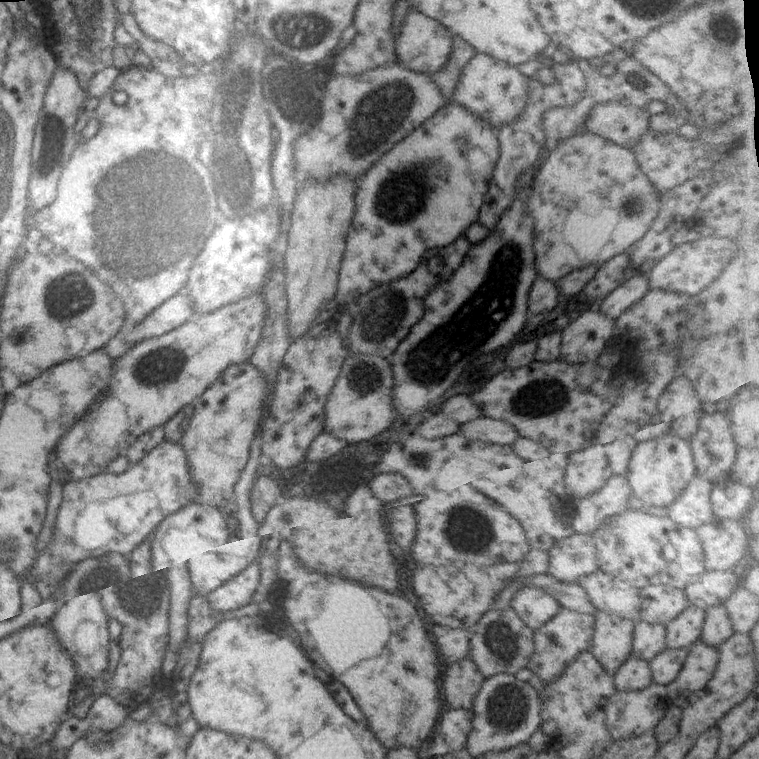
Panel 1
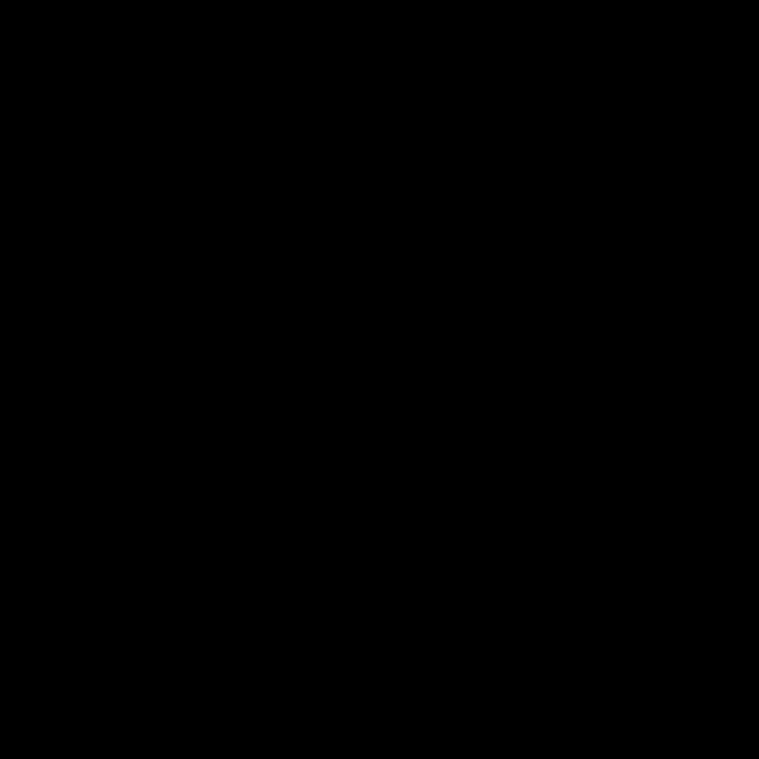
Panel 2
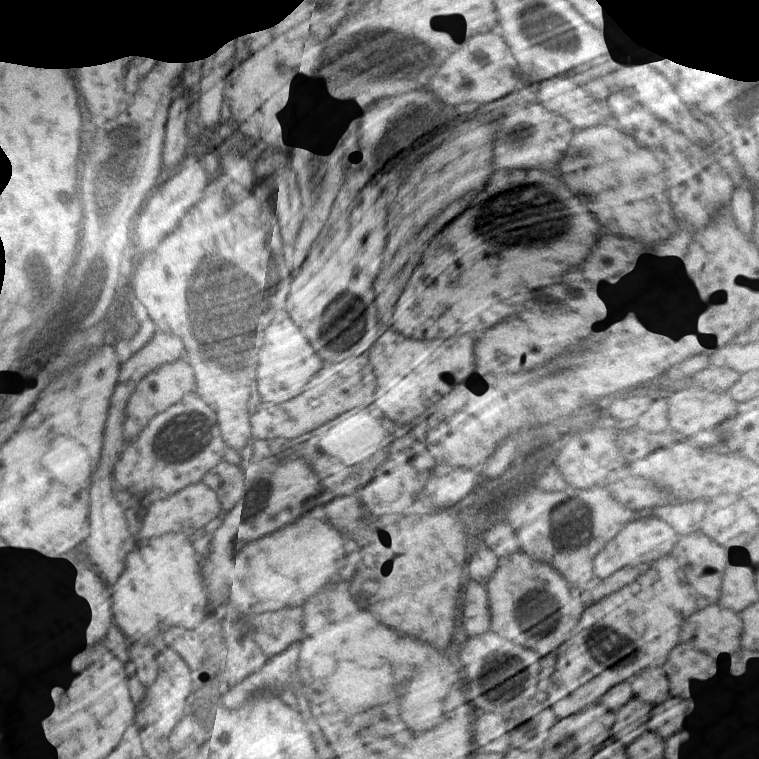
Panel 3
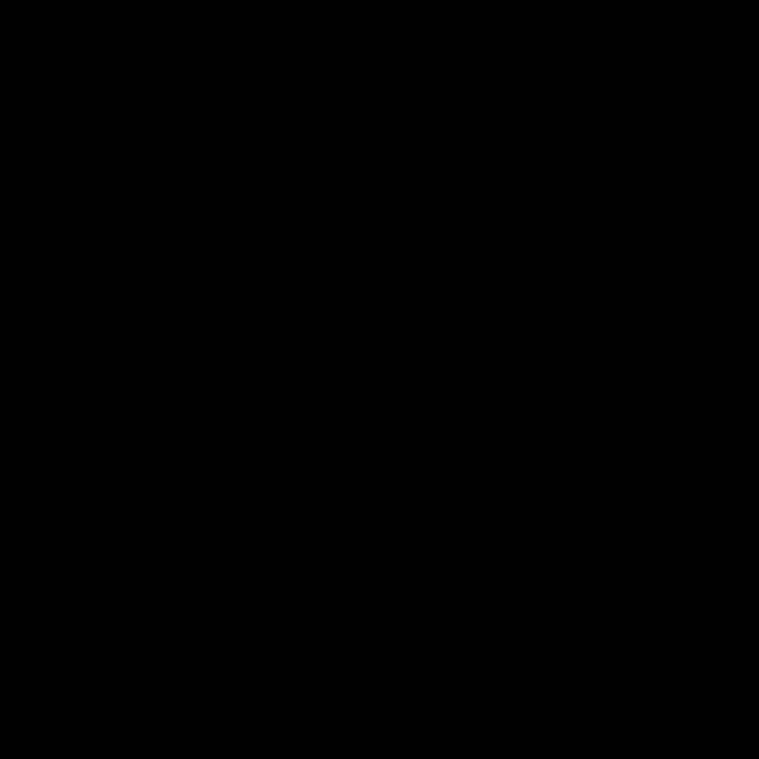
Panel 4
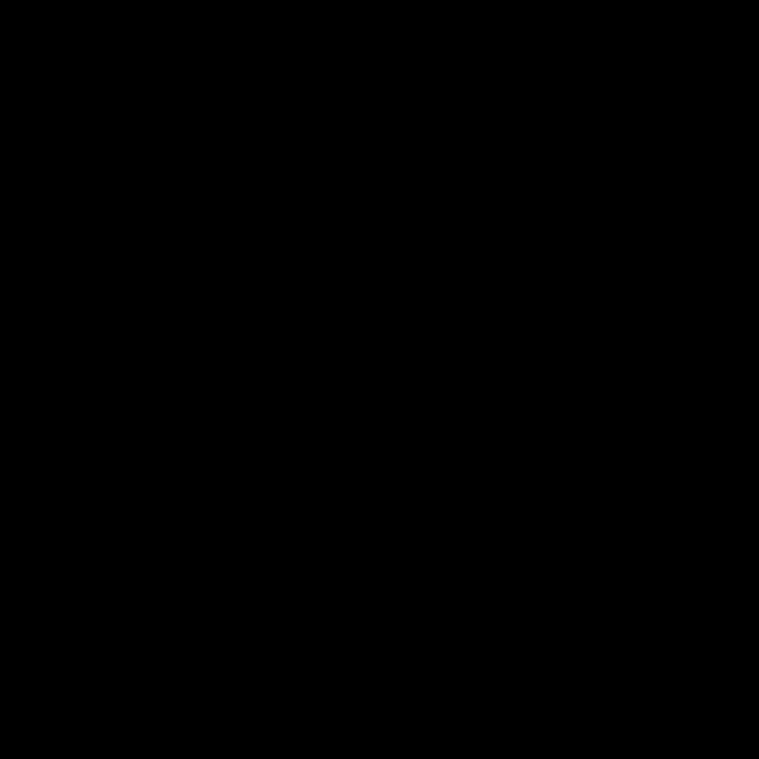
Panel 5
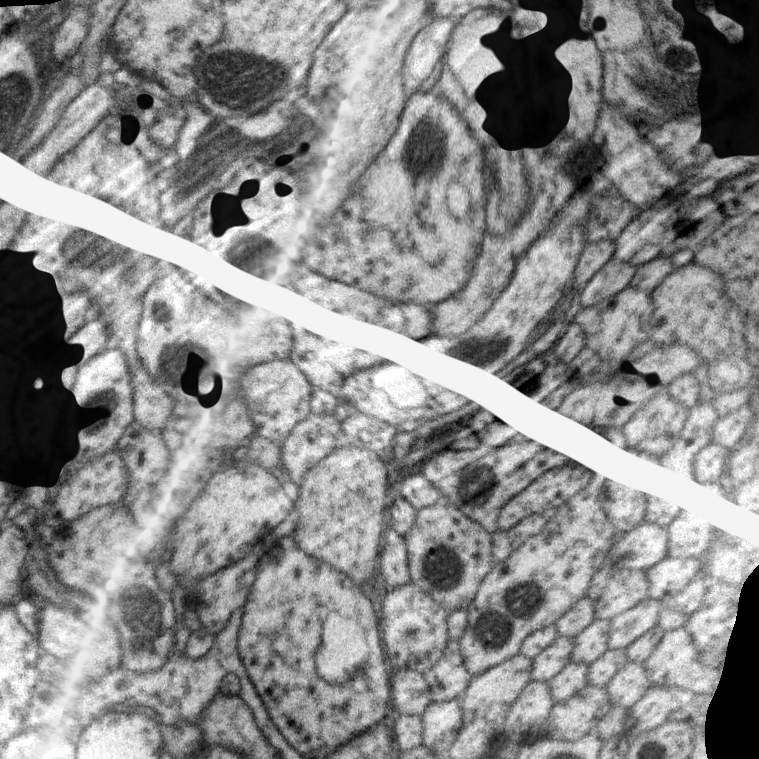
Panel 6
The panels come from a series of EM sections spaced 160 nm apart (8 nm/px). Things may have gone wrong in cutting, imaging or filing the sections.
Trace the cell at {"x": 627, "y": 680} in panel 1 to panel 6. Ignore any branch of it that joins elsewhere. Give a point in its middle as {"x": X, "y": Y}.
{"x": 570, "y": 681}

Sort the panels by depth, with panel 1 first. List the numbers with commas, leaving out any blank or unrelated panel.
1, 3, 6

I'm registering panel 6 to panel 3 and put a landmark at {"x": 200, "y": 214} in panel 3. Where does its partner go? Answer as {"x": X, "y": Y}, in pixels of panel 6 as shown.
{"x": 83, "y": 155}

